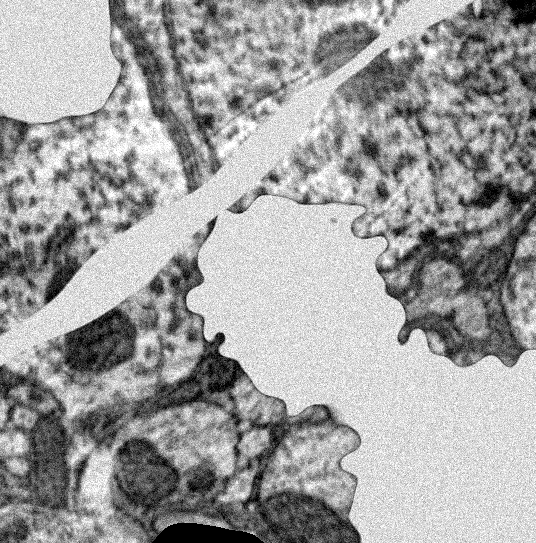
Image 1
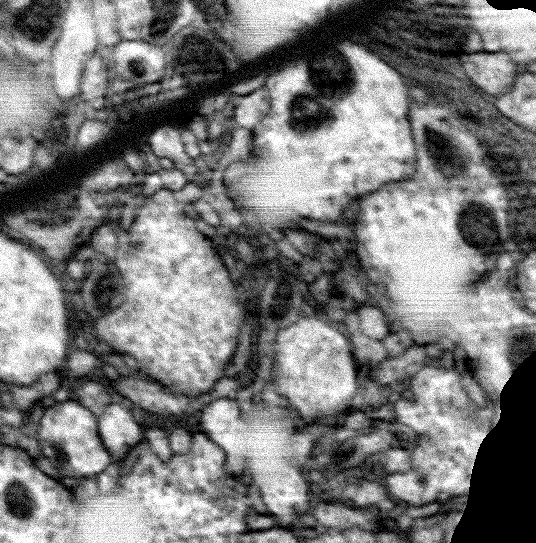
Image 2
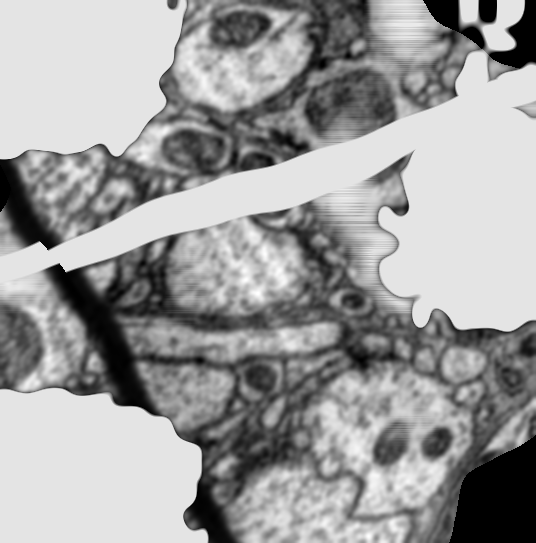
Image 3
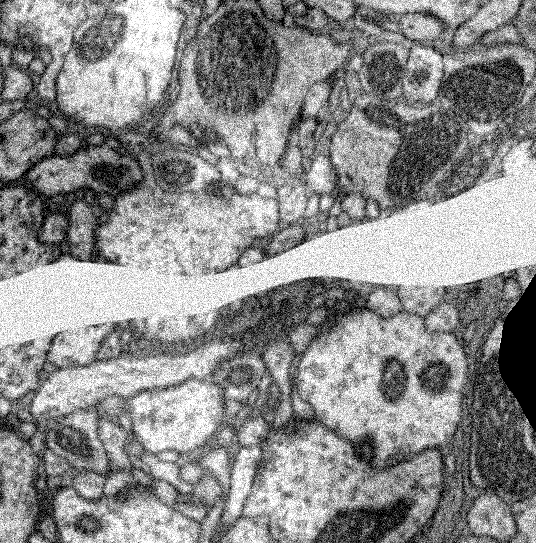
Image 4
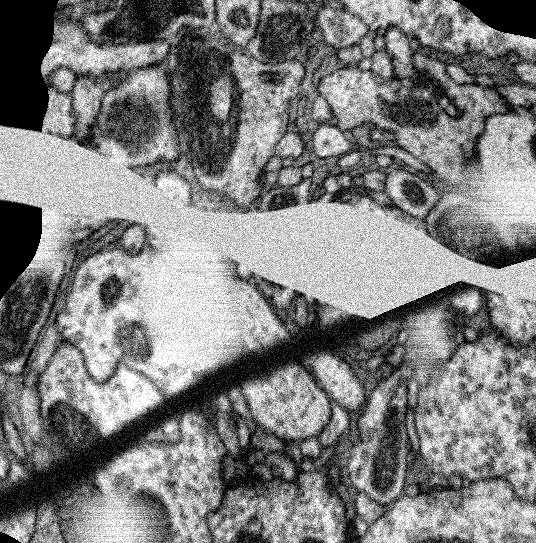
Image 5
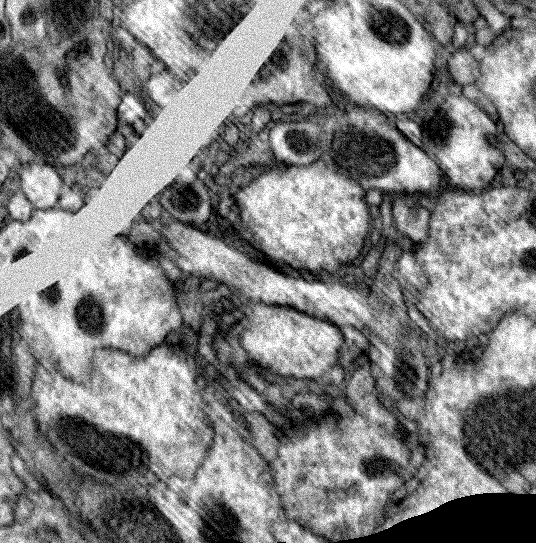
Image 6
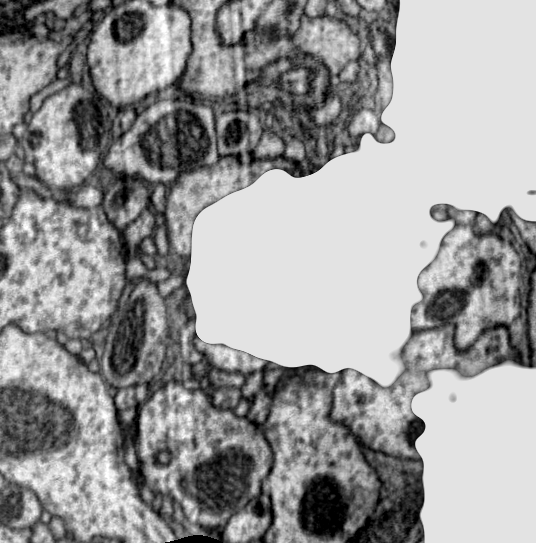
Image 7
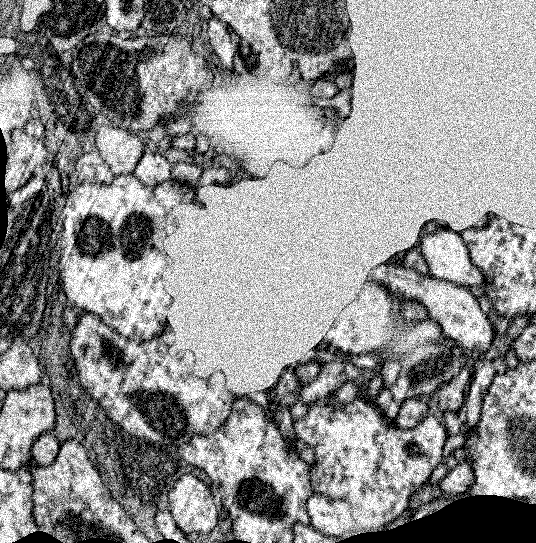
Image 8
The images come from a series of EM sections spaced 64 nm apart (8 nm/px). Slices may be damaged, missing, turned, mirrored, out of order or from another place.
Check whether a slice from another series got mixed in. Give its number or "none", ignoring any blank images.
1

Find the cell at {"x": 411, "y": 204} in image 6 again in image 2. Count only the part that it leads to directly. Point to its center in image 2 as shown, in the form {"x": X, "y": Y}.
{"x": 182, "y": 441}

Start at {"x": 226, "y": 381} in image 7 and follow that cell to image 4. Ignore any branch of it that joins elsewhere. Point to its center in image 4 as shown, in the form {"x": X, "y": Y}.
{"x": 209, "y": 488}

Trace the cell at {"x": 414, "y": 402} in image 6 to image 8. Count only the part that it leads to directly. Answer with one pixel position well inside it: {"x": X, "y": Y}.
{"x": 450, "y": 396}

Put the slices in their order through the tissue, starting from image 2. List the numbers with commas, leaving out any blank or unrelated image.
2, 8, 4, 3, 6, 5, 7

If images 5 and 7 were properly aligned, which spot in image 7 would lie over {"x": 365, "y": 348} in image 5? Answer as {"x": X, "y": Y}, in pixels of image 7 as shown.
{"x": 185, "y": 256}

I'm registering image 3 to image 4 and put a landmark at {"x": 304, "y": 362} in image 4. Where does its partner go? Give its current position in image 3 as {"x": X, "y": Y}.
{"x": 321, "y": 385}

